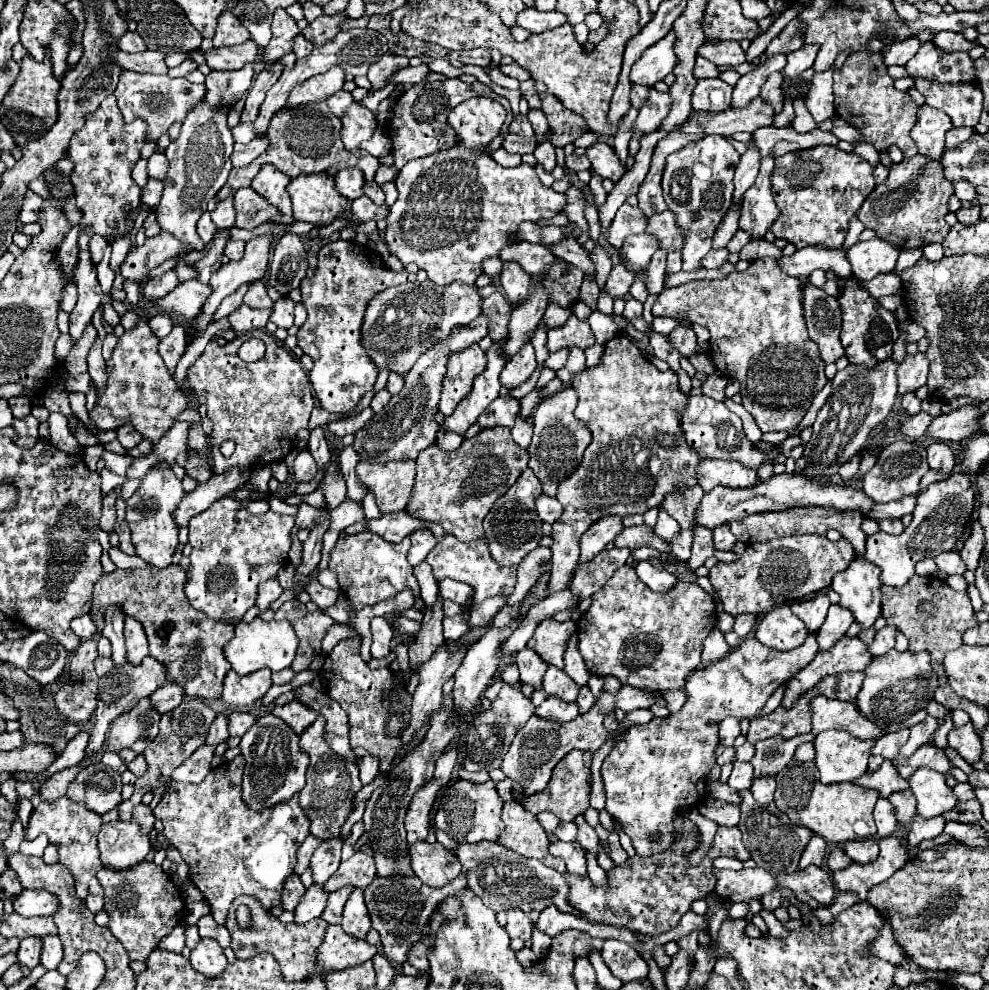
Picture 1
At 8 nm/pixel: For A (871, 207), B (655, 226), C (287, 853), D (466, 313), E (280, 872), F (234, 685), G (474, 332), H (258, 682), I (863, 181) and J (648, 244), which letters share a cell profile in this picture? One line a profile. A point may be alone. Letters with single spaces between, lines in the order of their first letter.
A
B
C E
D
F H
G
I
J

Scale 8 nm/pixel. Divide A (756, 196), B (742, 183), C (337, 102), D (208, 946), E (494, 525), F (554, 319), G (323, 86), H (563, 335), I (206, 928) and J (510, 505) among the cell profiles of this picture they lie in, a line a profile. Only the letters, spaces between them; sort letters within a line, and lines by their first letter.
A
B
C
D
E J
F
G
H
I

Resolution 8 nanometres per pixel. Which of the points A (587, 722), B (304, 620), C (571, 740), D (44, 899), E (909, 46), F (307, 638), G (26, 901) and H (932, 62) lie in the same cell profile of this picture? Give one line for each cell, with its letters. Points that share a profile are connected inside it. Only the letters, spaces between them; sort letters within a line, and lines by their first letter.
A C
B F
D G
E
H

